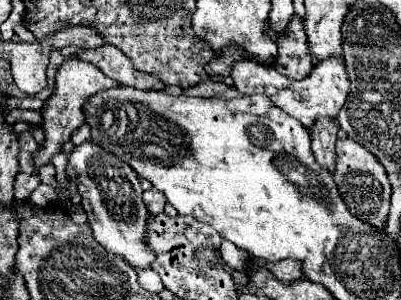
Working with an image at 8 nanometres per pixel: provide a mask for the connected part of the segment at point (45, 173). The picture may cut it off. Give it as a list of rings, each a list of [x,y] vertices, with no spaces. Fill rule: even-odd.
[[[52,162],[44,164],[44,166],[38,170],[38,176],[40,176],[40,180],[42,180],[44,184],[50,184],[50,186],[56,188],[56,180],[54,180],[54,164],[52,164]]]

